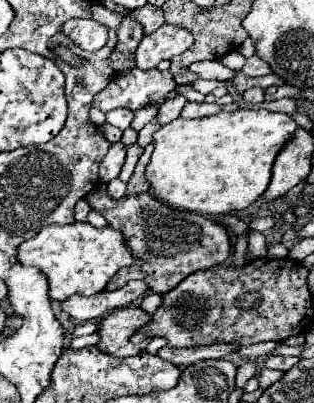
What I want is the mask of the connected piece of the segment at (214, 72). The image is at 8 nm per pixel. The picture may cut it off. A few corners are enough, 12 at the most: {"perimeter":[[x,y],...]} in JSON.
{"perimeter":[[197,61],[189,72],[199,79],[227,81],[233,71],[221,61]]}

